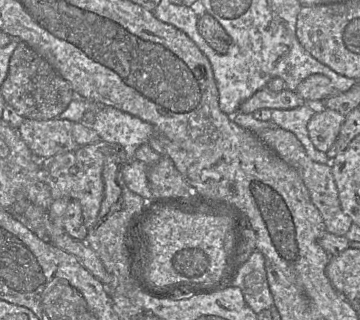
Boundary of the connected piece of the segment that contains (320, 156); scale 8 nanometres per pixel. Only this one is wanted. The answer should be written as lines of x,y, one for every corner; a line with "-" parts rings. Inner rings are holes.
304,103
301,106
293,108
293,109
271,109
272,110
271,111
272,112
271,113
271,120
278,127
292,132
299,139
299,141
301,142
301,144
305,148
307,155
313,161
323,163
323,164
330,164
330,159
328,158
326,153
317,150
308,135
307,125
308,125
310,118
316,112
316,108
317,108
316,105
323,105
323,104

